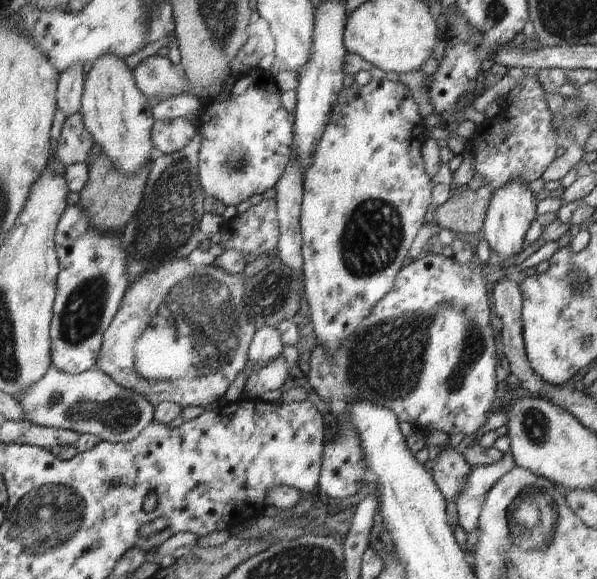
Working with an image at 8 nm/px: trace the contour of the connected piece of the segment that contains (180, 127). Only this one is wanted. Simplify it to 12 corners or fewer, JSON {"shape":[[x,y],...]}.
{"shape":[[187,118],[155,121],[152,143],[161,154],[181,151],[197,128]]}

